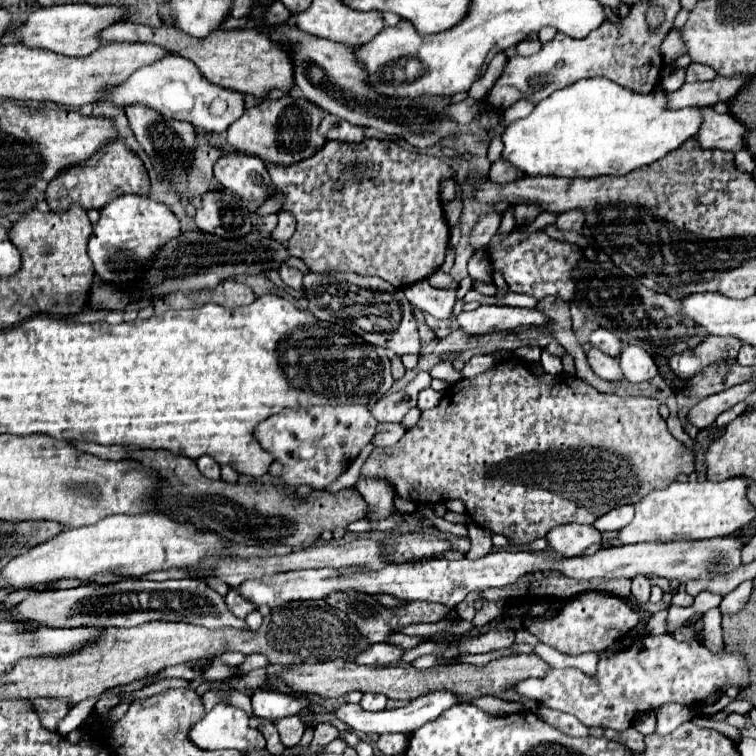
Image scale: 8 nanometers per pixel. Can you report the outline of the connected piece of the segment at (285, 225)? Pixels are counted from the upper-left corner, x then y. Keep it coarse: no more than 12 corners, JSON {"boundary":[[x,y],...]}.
{"boundary":[[279,214],[279,224],[271,232],[273,240],[287,242],[295,232],[295,218]]}

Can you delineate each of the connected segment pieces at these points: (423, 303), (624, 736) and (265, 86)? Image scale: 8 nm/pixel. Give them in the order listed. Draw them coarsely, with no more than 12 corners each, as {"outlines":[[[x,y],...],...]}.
{"outlines":[[[427,280],[407,286],[415,308],[439,320],[453,316],[455,290],[437,290]],[[633,726],[625,732],[605,730],[615,740],[633,752],[643,752],[645,742]],[[119,22],[107,42],[151,42],[197,64],[223,88],[291,92],[293,64],[261,30],[193,38]]]}

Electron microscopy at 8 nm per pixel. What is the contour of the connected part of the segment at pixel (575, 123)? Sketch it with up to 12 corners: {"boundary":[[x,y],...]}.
{"boundary":[[605,78],[579,80],[507,126],[527,176],[625,176],[699,132]]}

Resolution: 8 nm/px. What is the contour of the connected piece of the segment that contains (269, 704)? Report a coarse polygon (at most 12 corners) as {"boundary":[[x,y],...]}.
{"boundary":[[257,690],[255,716],[277,722],[297,716],[313,698]]}

